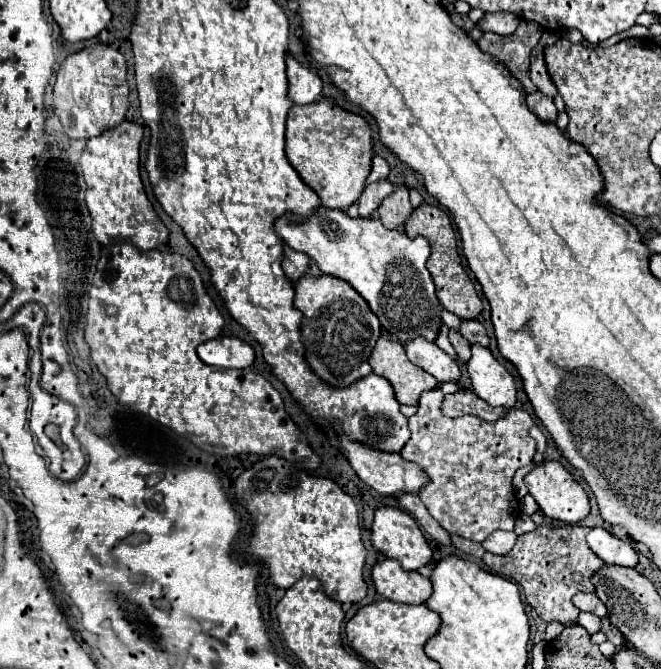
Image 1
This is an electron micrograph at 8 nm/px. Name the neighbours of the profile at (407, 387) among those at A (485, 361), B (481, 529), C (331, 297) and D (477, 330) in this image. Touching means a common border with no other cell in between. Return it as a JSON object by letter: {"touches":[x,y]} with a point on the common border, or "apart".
{"A":"apart","B":{"touches":[423,392]},"C":{"touches":[371,352]},"D":"apart"}

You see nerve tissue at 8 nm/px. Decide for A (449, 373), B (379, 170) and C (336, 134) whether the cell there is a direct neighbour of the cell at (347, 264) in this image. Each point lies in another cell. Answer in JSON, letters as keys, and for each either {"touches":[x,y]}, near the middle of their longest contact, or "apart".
{"A":{"touches":[417,336]},"B":"apart","C":{"touches":[332,208]}}

